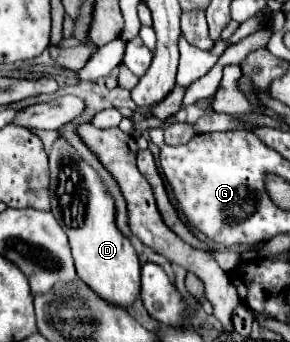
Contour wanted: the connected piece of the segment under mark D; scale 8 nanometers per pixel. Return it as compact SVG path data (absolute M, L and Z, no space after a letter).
M58 137L52 143L52 149L48 153L48 163L50 163L52 213L56 221L60 223L60 227L64 229L64 233L68 235L78 277L84 279L84 283L88 283L98 295L104 295L106 299L110 299L110 303L116 303L120 307L130 307L140 297L140 259L132 243L116 227L114 199L108 193L102 177L76 153L76 149L64 137Z

